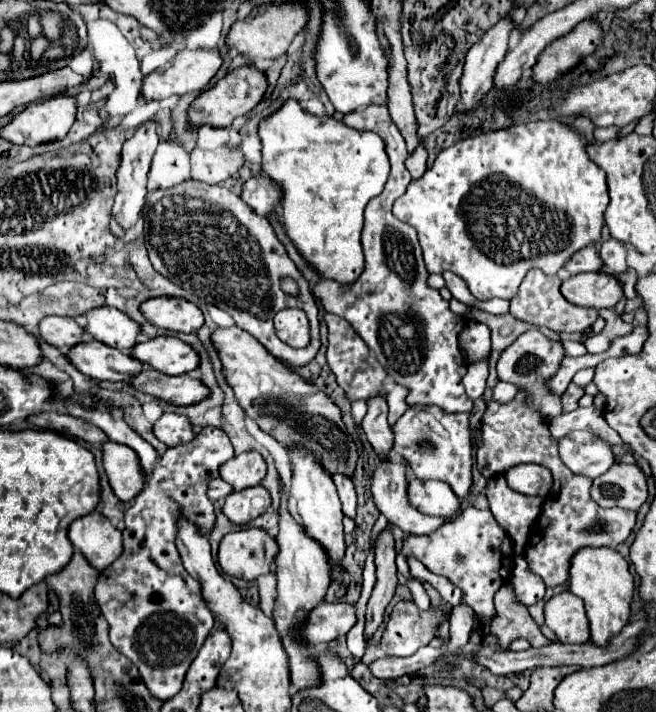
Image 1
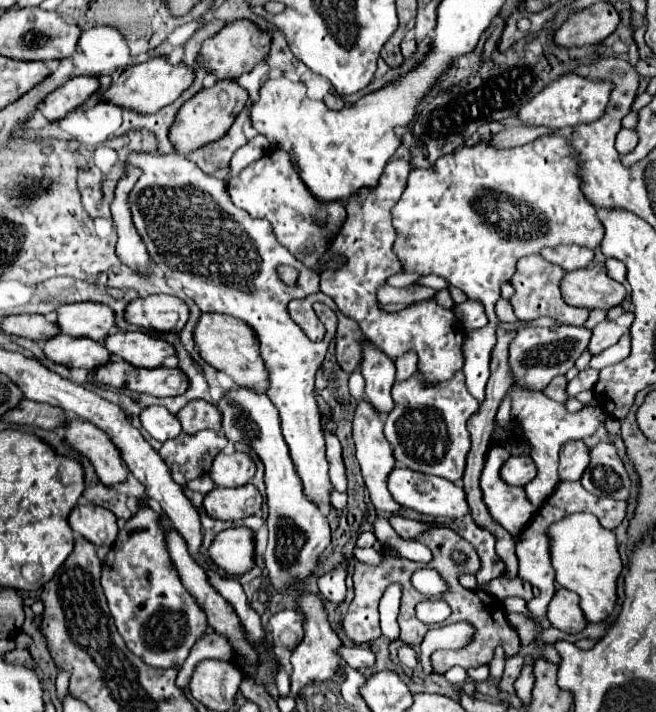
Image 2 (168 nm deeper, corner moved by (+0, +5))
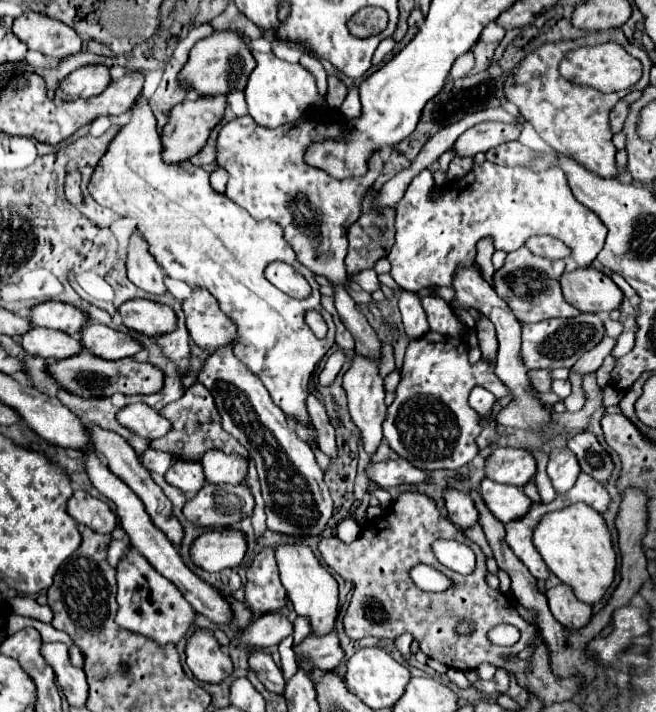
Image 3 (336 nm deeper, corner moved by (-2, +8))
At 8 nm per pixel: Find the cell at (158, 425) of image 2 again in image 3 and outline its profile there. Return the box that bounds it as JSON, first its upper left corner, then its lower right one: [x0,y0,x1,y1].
[117,403,171,439]

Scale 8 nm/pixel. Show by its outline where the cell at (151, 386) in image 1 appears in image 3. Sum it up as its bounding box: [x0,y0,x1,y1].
[49,351,165,397]

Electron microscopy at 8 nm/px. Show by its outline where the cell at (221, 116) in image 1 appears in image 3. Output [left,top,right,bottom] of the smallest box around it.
[163,95,227,163]

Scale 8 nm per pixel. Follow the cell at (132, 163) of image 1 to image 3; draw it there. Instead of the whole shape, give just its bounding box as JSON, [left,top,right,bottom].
[127,233,165,293]

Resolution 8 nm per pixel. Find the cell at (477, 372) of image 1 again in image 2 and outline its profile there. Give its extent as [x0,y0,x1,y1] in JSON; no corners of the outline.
[393,136,603,402]

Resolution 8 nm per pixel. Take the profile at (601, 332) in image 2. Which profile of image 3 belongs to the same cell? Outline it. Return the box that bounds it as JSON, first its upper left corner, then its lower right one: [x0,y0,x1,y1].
[575,337,615,373]

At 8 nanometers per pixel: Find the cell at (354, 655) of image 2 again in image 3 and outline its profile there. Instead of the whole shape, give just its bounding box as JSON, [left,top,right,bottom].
[295,631,345,669]

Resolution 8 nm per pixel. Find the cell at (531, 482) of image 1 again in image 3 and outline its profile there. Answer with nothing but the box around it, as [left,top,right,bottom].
[485,447,537,487]

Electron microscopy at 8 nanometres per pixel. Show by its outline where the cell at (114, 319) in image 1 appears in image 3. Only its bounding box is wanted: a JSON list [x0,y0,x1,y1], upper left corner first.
[31,301,89,337]

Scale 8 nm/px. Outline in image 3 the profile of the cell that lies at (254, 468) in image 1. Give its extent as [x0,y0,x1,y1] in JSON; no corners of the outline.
[201,451,247,485]

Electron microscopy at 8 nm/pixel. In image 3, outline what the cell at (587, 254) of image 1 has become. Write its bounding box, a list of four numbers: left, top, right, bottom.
[527,235,571,259]

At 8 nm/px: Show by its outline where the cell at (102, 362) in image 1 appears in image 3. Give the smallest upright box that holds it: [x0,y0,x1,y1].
[19,327,83,361]

